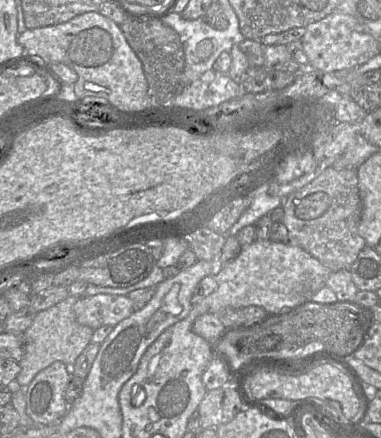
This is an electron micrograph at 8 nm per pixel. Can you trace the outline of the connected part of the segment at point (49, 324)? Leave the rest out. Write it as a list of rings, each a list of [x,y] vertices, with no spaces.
[[[69,295],[56,305],[36,314],[31,326],[22,334],[23,356],[19,361],[20,372],[16,380],[26,387],[43,369],[56,361],[66,366],[73,365],[85,347],[91,342],[94,330],[80,324],[75,317],[74,305],[80,297]]]

